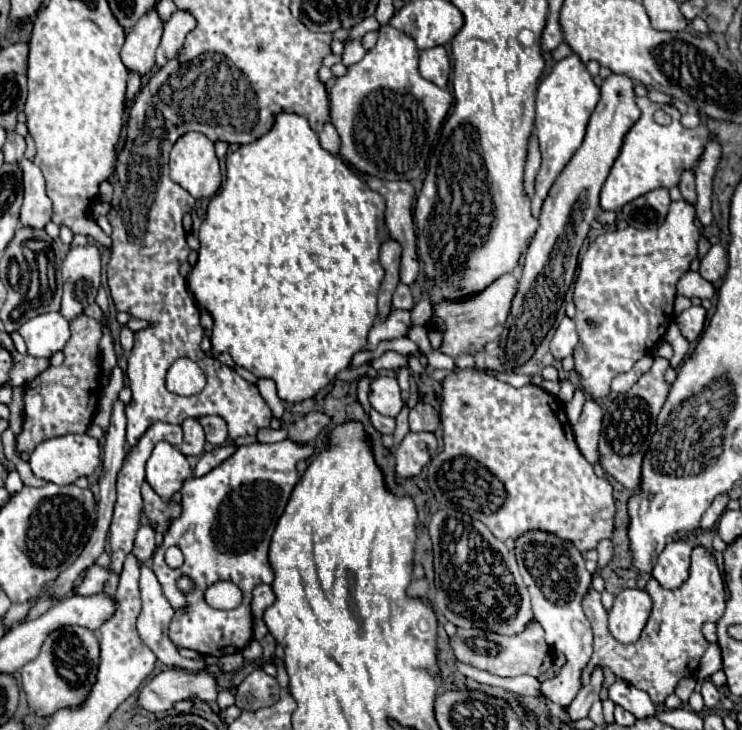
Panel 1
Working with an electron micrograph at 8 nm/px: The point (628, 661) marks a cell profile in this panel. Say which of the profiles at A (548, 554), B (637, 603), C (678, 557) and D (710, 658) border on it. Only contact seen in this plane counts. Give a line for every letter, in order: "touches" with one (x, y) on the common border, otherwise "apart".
A: touches (591, 631)
B: touches (642, 629)
C: touches (682, 583)
D: touches (700, 659)

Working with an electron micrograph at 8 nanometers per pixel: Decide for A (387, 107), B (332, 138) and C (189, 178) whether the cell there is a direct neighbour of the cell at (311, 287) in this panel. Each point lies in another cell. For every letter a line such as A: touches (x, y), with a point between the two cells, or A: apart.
A: touches (349, 164)
B: touches (324, 147)
C: touches (219, 188)

